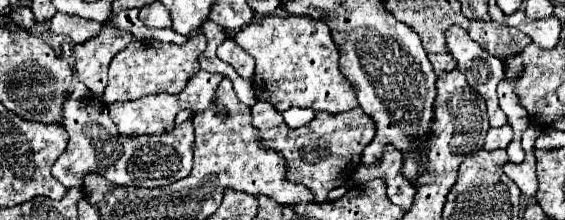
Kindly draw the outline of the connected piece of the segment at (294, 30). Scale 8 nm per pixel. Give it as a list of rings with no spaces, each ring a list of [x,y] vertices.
[[[264,16],[252,20],[246,28],[242,28],[234,36],[234,40],[256,60],[256,70],[252,78],[256,98],[270,102],[280,114],[292,106],[312,108],[314,112],[328,112],[328,114],[342,114],[358,106],[350,82],[338,70],[338,48],[330,38],[330,28],[326,22],[312,20],[306,16],[284,16],[284,18]]]

